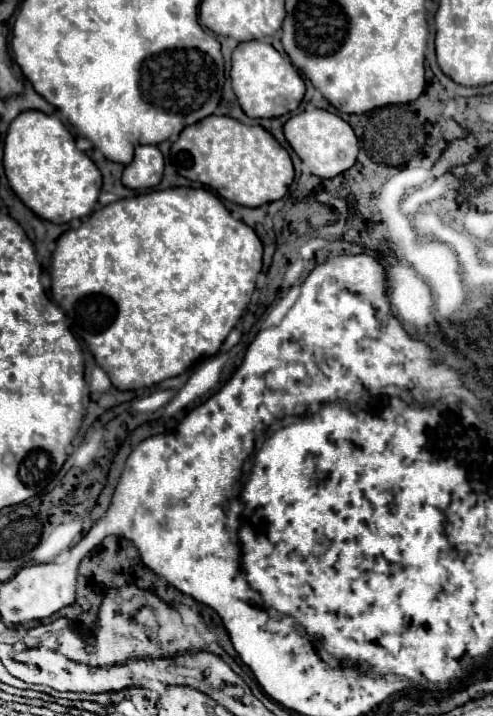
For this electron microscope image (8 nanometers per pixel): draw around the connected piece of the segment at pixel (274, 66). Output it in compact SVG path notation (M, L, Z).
M263 41L239 43L239 47L233 51L231 83L241 109L249 117L281 117L295 111L305 95L305 83L299 71L291 65L289 57L281 55L271 43Z

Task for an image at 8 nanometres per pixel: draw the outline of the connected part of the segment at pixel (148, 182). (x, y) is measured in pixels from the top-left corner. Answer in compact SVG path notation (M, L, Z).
M155 145L139 147L135 159L123 171L123 185L129 189L149 189L161 182L163 155Z

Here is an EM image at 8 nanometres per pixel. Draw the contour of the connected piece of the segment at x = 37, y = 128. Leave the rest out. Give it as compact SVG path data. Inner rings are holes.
M23 111L15 117L5 137L3 167L11 189L41 219L69 223L71 219L91 215L97 207L101 173L95 163L75 147L75 137L53 115Z

